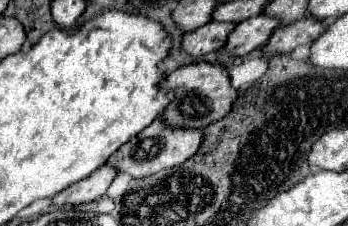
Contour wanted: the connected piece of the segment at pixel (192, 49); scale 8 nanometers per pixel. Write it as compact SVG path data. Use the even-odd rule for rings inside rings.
M207 22L205 26L189 32L183 36L181 48L191 56L205 56L213 50L219 50L225 44L227 34L233 30L235 24L221 24L221 22Z

